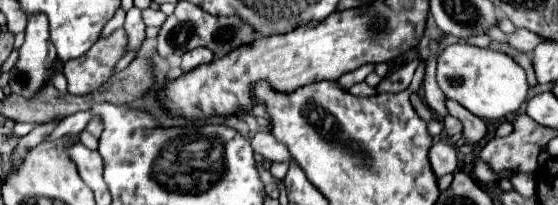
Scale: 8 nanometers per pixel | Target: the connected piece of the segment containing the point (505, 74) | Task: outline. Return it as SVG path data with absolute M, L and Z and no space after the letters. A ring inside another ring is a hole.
M465 42L445 46L443 52L437 56L437 84L449 100L459 102L463 108L467 108L471 114L483 120L501 120L507 114L515 114L517 108L525 102L527 90L529 90L525 70L511 56L507 56L505 52L497 52L497 50L477 48Z

